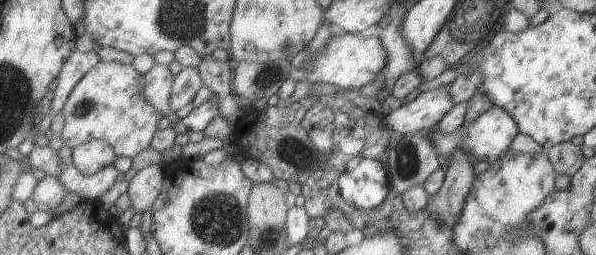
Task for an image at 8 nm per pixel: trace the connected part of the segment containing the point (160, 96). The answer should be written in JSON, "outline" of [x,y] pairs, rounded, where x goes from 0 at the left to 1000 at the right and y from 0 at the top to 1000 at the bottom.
{"outline":[[[260,247],[258,259],[243,290],[242,365],[247,392],[260,420],[273,455],[284,455],[290,494],[302,471],[294,447],[294,431],[287,424],[287,365],[295,298],[287,290],[282,255]]]}

